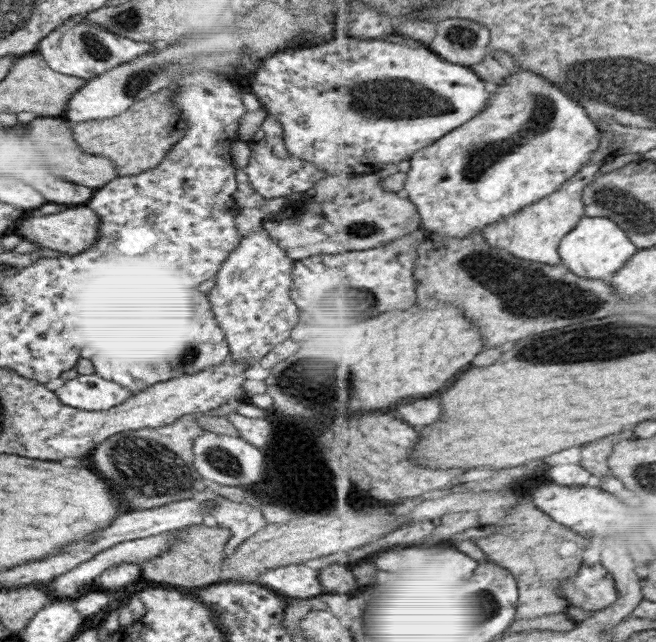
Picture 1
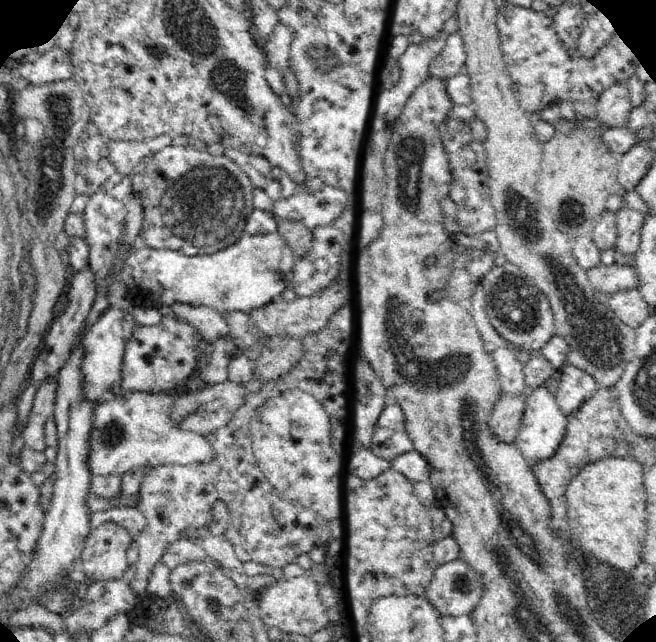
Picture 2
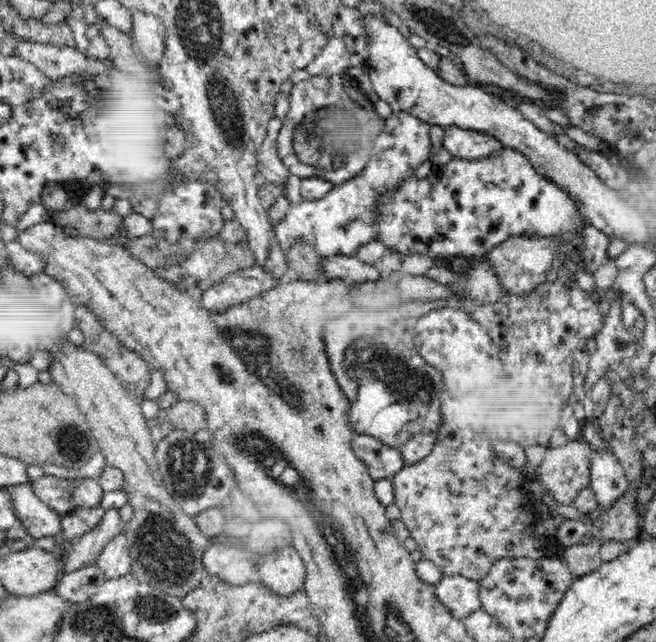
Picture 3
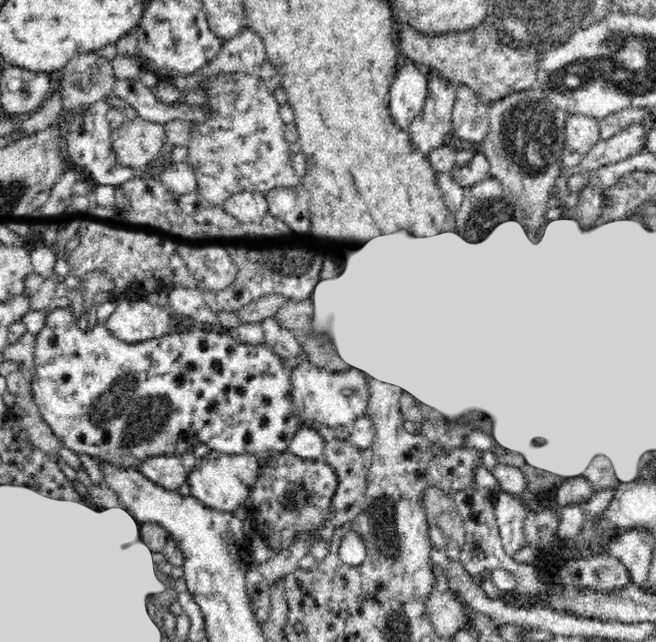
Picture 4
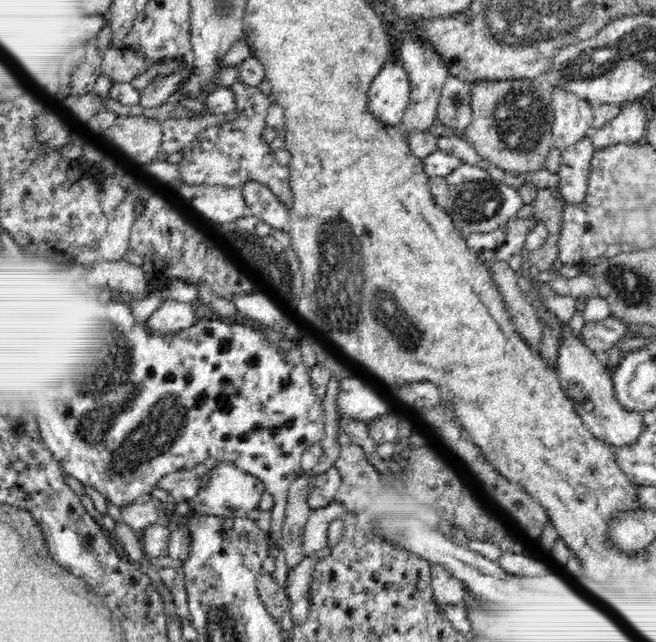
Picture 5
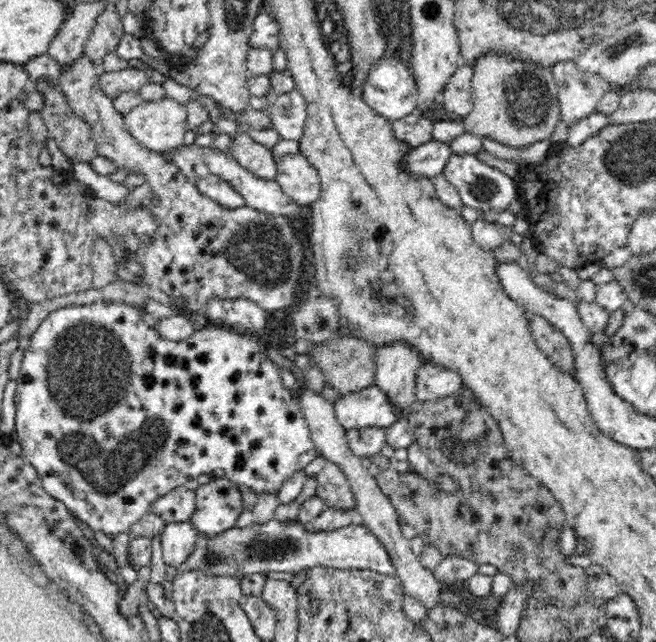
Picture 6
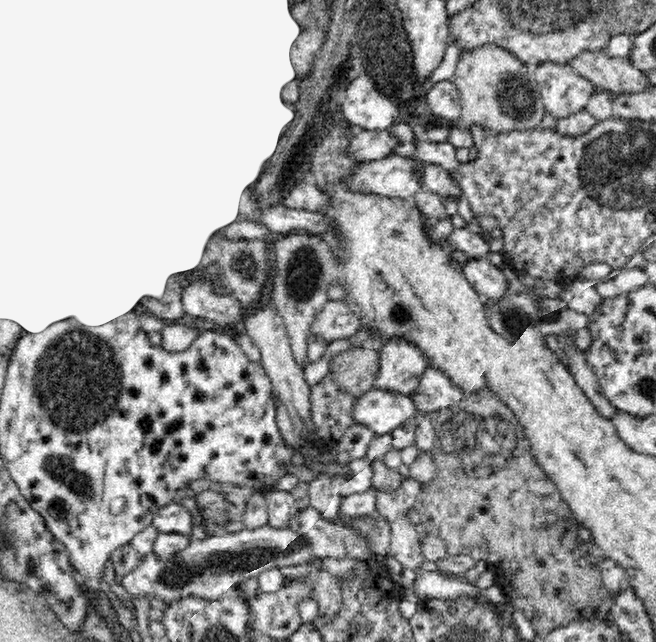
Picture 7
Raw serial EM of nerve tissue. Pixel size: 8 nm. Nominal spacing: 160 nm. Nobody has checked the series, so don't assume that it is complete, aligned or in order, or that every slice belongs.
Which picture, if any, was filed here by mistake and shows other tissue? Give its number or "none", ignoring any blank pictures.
1

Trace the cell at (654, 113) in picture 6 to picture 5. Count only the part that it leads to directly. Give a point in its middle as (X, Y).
(629, 128)

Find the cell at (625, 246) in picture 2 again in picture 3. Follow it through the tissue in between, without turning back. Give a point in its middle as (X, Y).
(54, 492)

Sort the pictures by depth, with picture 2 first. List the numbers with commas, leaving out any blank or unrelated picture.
2, 3, 4, 5, 6, 7

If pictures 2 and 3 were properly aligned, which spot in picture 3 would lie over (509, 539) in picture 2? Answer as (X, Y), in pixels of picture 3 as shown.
(372, 609)

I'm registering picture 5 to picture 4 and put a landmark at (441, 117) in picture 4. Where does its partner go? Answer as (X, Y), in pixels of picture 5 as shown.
(431, 110)

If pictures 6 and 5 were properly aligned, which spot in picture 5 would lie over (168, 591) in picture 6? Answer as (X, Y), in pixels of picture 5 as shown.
(176, 583)

